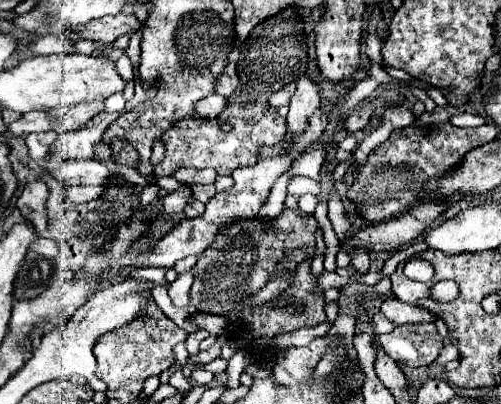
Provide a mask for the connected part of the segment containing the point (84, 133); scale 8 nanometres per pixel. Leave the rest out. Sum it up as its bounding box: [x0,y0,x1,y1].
[49,113,119,161]

